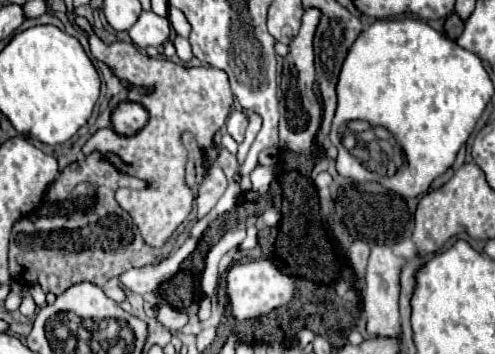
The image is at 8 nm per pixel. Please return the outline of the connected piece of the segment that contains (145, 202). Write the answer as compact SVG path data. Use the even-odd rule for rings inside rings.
M92 31L88 33L88 39L92 55L104 61L118 79L132 83L130 87L148 89L140 91L142 95L136 95L136 103L142 103L150 117L148 123L130 137L124 137L112 129L100 129L84 145L84 153L88 155L92 151L100 151L122 173L148 181L148 187L140 191L118 189L116 201L124 211L130 213L144 241L150 247L160 249L166 245L178 225L186 221L194 201L194 191L184 181L186 153L182 145L182 133L190 131L192 135L196 135L196 141L202 149L210 147L214 133L226 123L230 107L234 103L228 77L224 71L218 71L214 67L186 69L182 65L172 63L170 59L148 57L140 53L132 43L116 41L106 45Z

